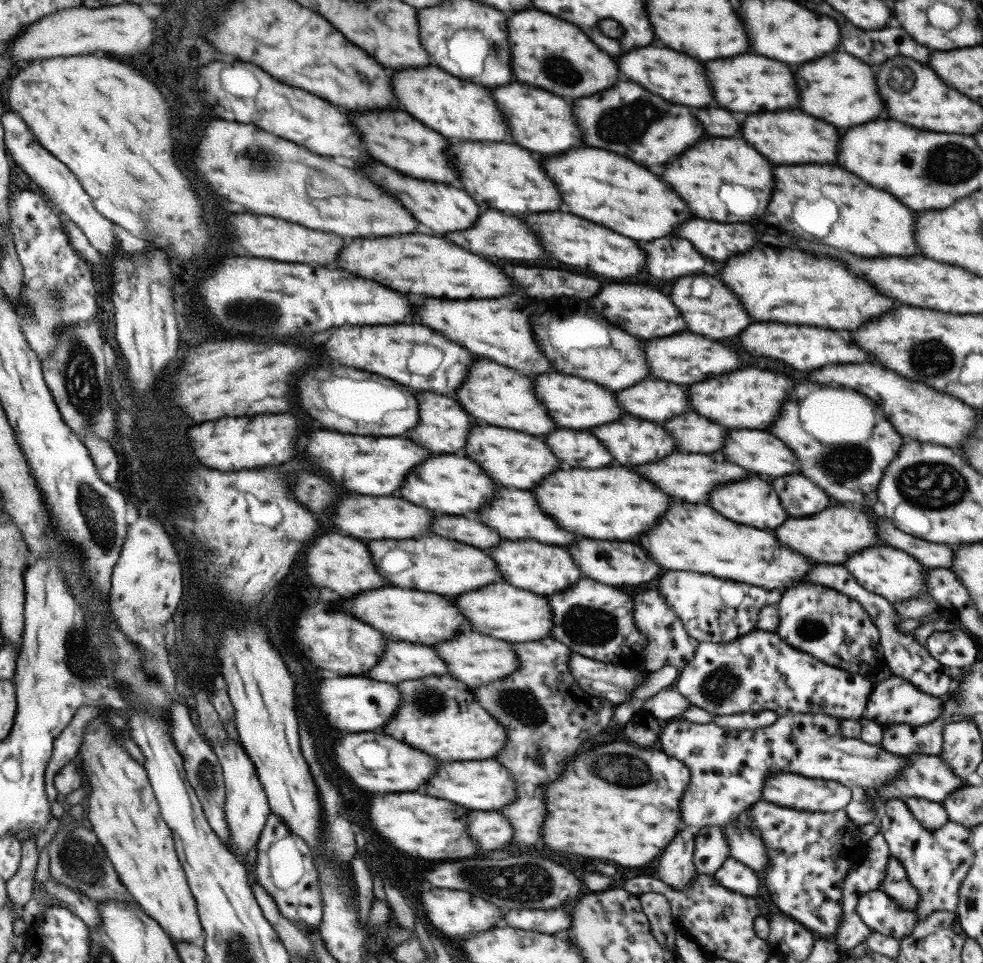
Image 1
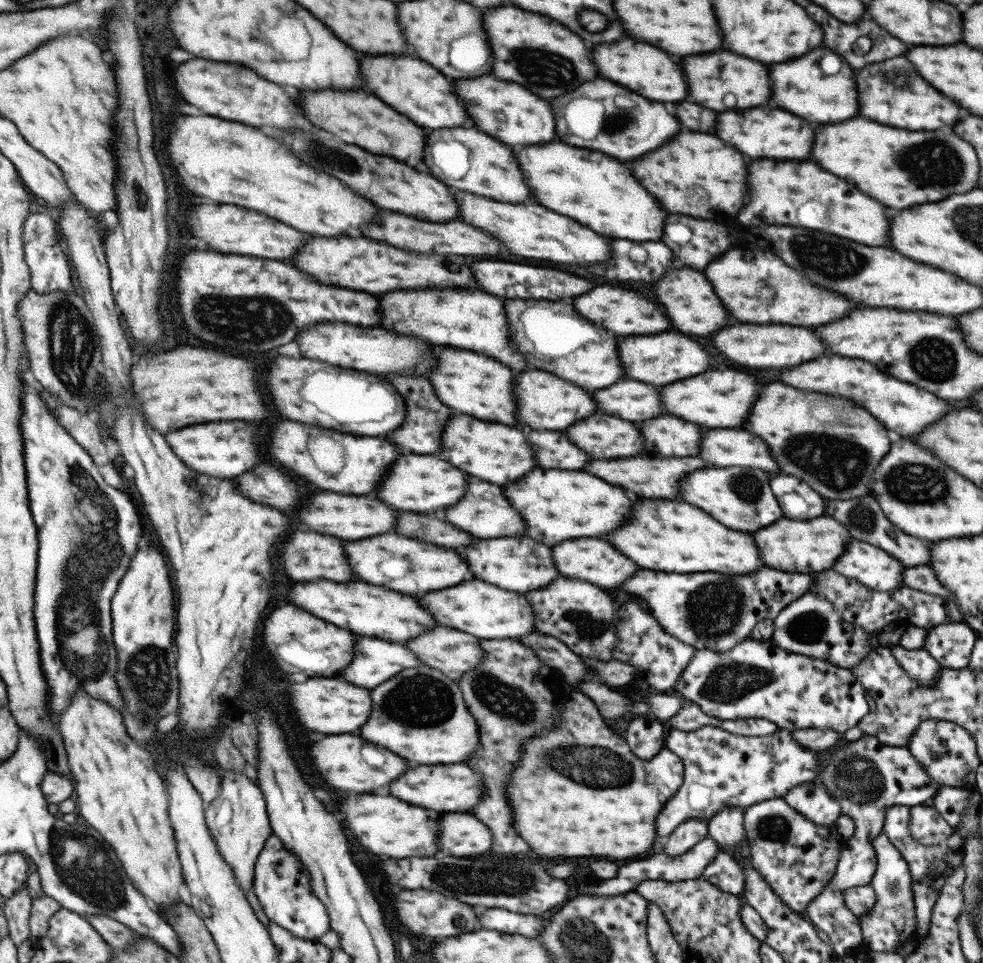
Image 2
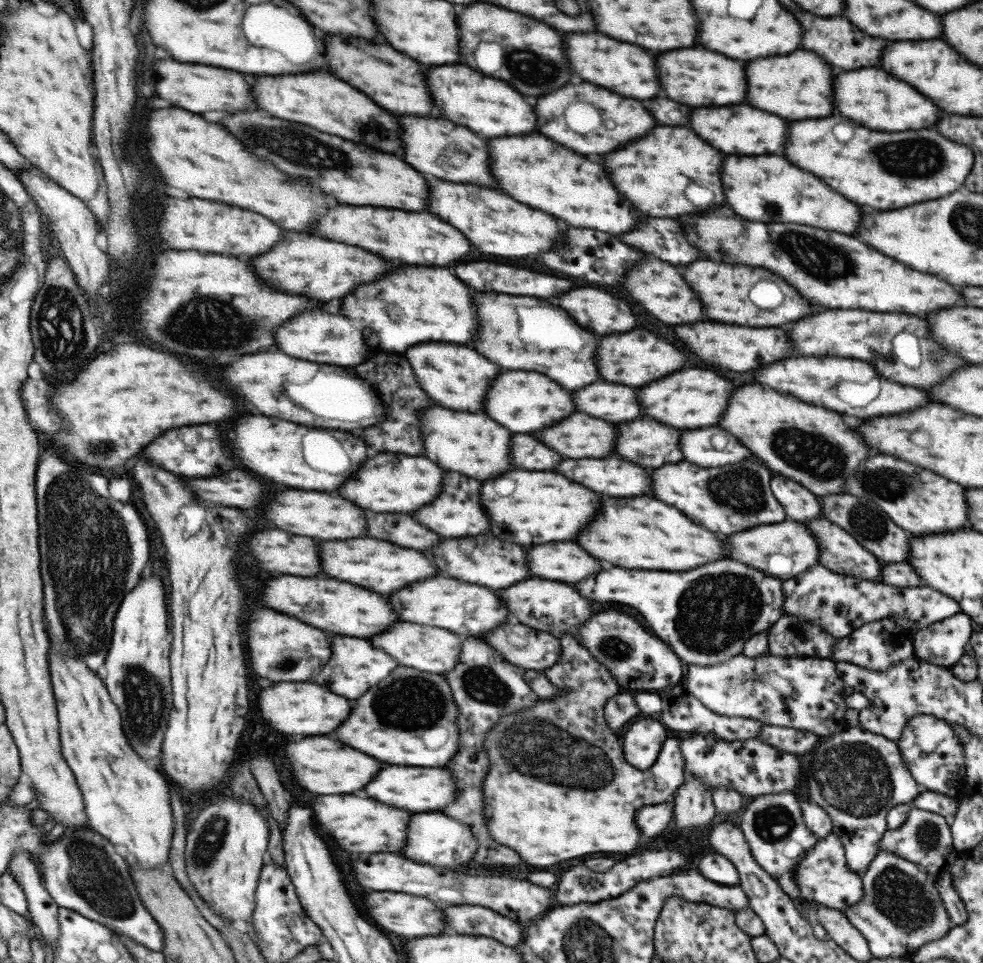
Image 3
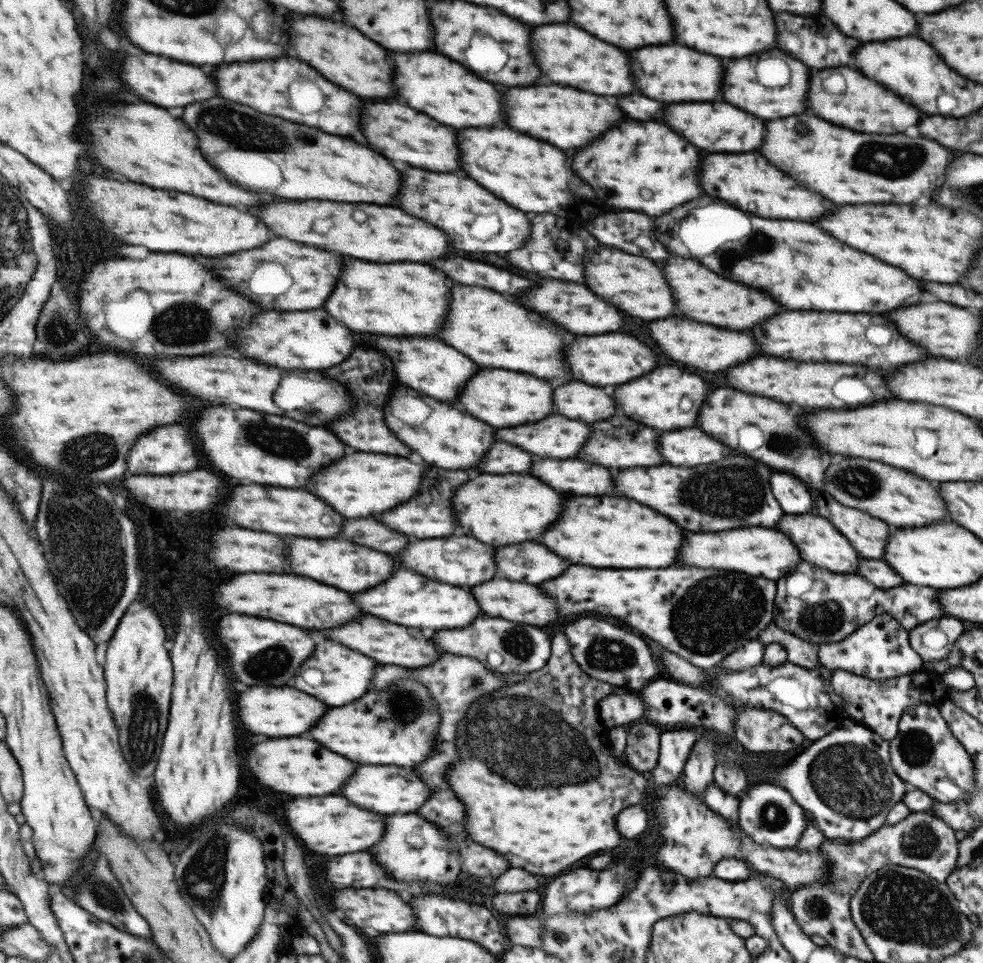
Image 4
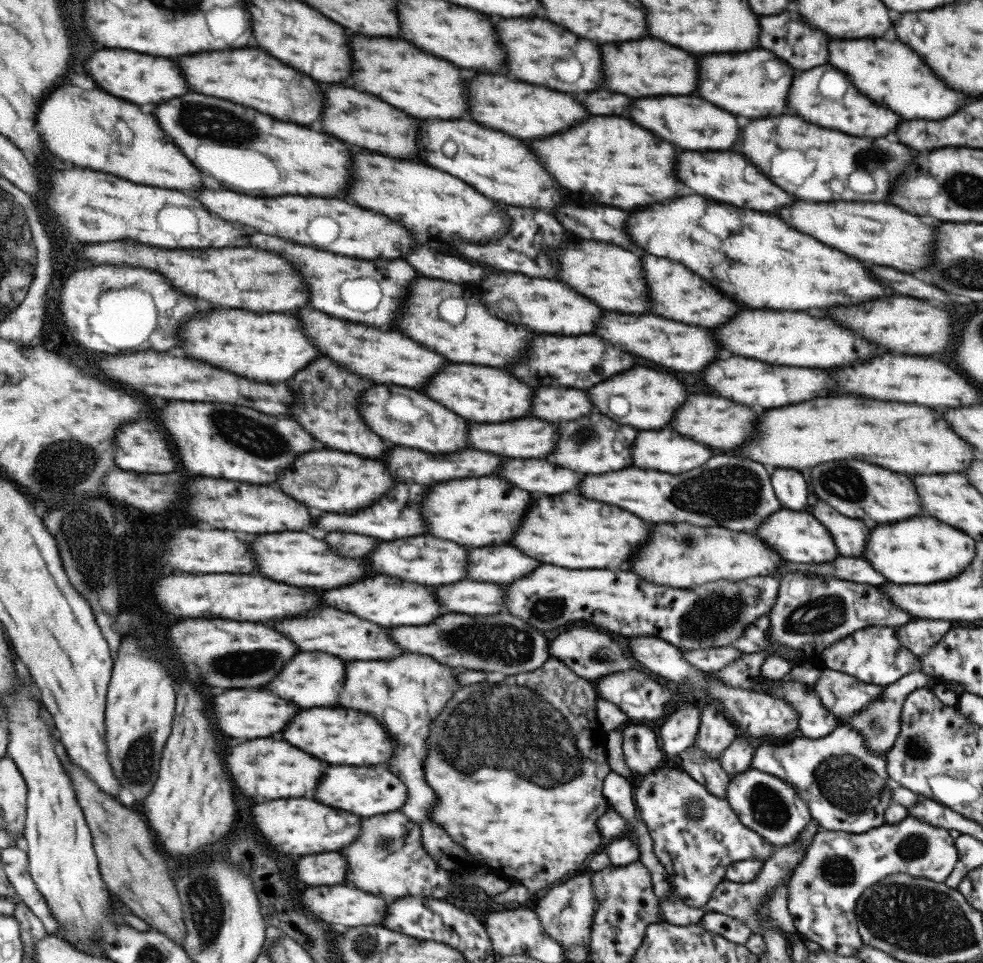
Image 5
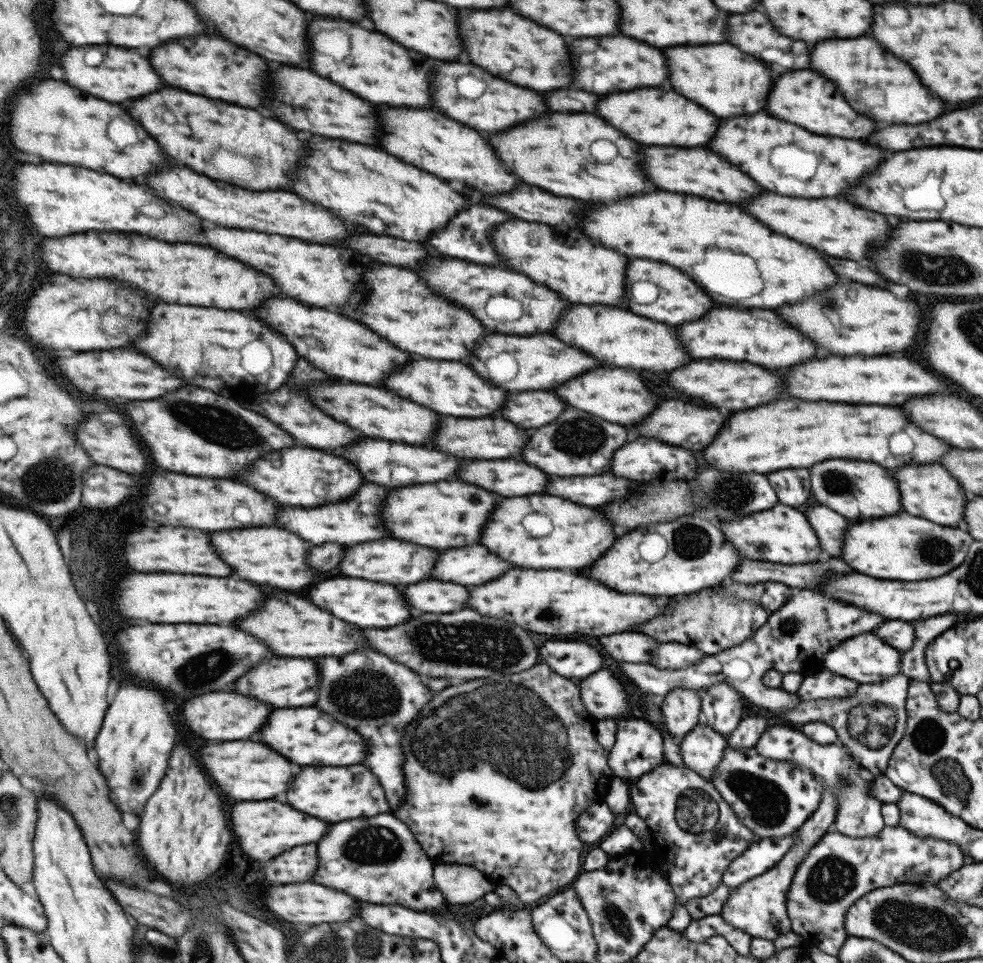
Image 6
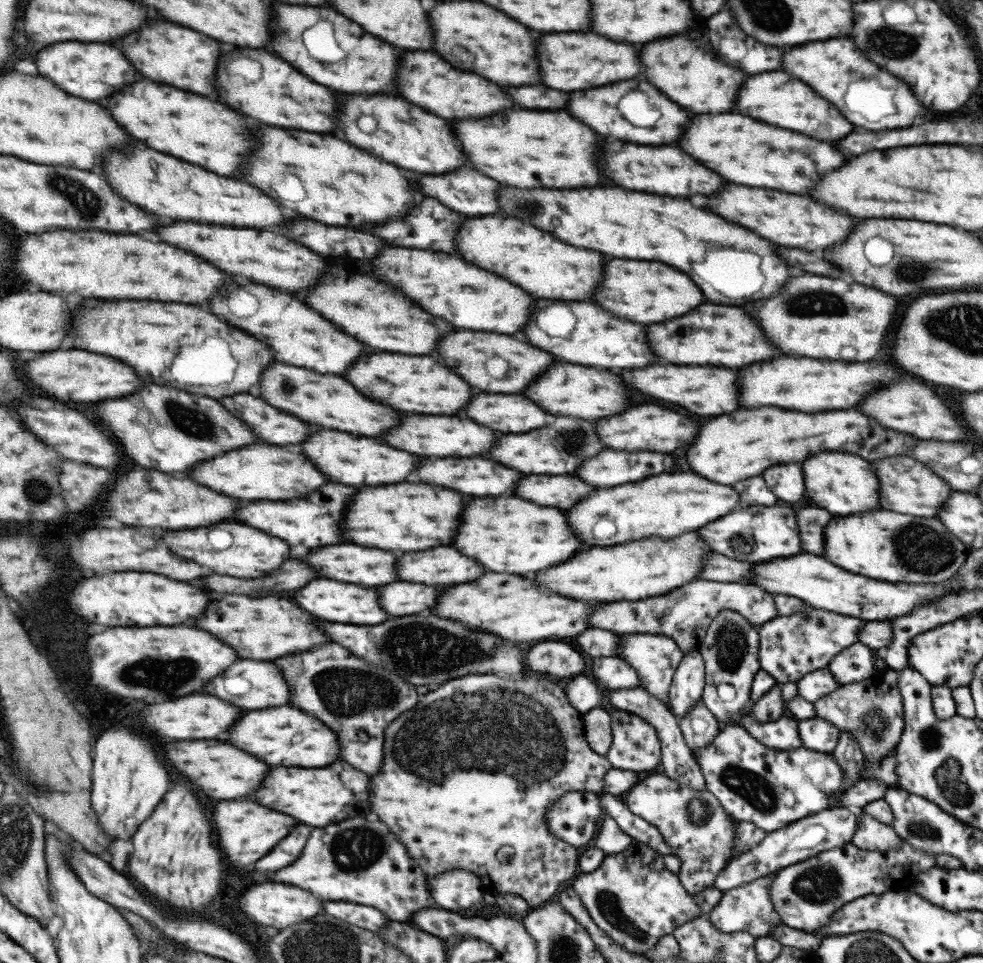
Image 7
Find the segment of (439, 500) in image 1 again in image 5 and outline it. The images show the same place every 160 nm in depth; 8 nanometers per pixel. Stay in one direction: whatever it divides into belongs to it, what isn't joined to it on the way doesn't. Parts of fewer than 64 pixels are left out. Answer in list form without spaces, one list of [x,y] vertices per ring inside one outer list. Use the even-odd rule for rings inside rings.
[[[317,450],[317,452],[303,454],[303,458],[297,458],[297,462],[291,468],[287,468],[287,472],[283,472],[277,484],[283,492],[303,502],[311,510],[315,508],[325,512],[349,514],[381,498],[383,492],[389,490],[393,480],[389,478],[383,464],[377,460],[359,458],[355,454],[343,454],[339,450],[333,450],[333,452]]]

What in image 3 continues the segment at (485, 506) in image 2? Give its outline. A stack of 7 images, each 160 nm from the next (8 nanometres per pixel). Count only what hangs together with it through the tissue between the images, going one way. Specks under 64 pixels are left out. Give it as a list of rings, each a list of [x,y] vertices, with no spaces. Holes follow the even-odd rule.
[[[443,472],[443,482],[441,482],[439,494],[427,506],[423,506],[421,510],[415,510],[413,518],[443,538],[483,534],[483,532],[487,532],[487,518],[479,506],[479,498],[477,498],[479,486],[481,486],[481,482],[467,478],[463,474]]]

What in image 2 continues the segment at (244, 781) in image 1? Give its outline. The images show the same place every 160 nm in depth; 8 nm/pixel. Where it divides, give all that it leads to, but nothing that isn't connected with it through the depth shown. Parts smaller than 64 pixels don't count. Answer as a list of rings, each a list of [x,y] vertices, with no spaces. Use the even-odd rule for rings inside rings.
[[[227,770],[222,773],[221,794],[206,805],[206,823],[210,828],[219,852],[234,870],[239,886],[249,892],[254,888],[258,858],[266,842],[274,834],[266,797],[260,785],[255,785],[244,772]]]

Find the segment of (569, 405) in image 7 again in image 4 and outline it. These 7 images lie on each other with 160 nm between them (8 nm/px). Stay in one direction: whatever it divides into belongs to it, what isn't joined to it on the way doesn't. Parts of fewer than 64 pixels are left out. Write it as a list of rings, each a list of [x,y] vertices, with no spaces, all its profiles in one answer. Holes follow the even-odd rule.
[[[655,368],[641,378],[615,386],[613,400],[621,414],[637,420],[643,426],[659,430],[677,430],[695,424],[697,410],[705,400],[707,392],[707,384],[695,374],[687,374],[679,368]]]

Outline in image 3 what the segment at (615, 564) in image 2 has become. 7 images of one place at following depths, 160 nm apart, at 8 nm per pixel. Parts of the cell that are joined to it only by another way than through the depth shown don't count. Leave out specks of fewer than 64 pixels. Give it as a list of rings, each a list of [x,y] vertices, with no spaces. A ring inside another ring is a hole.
[[[551,542],[527,550],[527,566],[533,578],[579,582],[599,570],[599,562],[573,542]]]

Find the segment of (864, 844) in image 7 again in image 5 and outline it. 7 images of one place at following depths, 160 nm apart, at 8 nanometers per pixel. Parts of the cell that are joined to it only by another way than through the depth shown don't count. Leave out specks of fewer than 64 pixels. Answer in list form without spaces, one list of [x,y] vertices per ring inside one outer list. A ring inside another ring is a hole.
[[[838,724],[827,736],[821,738],[794,737],[793,740],[763,740],[754,745],[750,766],[783,779],[795,789],[806,802],[810,817],[818,822],[820,829],[861,834],[881,826],[885,809],[893,804],[890,788],[885,784],[885,757],[883,752],[868,752],[862,736],[846,724]]]

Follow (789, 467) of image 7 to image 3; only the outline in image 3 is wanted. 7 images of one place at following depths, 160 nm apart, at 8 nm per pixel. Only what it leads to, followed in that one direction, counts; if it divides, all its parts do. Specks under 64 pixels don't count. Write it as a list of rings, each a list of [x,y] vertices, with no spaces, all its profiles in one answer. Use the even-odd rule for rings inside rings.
[[[781,476],[771,478],[769,490],[777,498],[777,502],[783,506],[785,516],[791,520],[799,520],[799,522],[811,520],[811,518],[817,518],[821,512],[815,496],[789,478],[781,478]]]

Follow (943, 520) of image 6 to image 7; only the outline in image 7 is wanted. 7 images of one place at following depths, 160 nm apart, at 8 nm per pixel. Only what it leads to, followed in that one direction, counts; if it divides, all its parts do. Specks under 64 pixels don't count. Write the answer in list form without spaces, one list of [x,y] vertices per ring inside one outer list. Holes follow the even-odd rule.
[[[893,456],[893,458],[881,458],[873,462],[873,474],[879,480],[879,509],[909,514],[909,516],[921,516],[921,518],[933,518],[937,508],[945,504],[945,498],[949,496],[949,486],[931,474],[925,466],[919,462],[907,458],[907,456]]]

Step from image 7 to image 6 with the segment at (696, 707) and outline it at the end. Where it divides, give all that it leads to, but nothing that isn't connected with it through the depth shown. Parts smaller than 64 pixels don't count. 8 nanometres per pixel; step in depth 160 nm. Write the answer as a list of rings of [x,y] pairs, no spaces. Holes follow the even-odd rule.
[[[702,720],[679,740],[678,745],[684,766],[705,780],[712,777],[727,746],[726,738],[711,730]]]

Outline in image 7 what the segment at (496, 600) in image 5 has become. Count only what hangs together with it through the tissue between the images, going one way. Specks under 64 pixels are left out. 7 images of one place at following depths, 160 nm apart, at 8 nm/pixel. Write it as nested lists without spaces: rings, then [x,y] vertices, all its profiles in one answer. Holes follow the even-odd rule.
[[[393,582],[379,588],[379,606],[391,616],[407,616],[433,606],[439,592],[441,588],[433,586]]]

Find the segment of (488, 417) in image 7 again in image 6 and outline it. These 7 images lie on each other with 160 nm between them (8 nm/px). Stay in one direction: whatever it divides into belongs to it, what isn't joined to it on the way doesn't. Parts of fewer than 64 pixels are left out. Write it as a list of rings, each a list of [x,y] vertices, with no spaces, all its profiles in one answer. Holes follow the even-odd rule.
[[[519,392],[507,394],[505,404],[501,406],[501,416],[521,428],[539,428],[549,424],[565,410],[563,402],[551,392]]]

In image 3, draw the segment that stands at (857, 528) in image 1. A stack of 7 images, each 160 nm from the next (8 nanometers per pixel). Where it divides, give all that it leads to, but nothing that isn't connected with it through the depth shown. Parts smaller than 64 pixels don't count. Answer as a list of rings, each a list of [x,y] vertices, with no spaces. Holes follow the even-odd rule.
[[[779,522],[775,526],[755,526],[737,534],[725,536],[729,558],[745,566],[757,568],[767,576],[781,581],[793,578],[818,563],[818,548],[805,526],[799,522]]]

